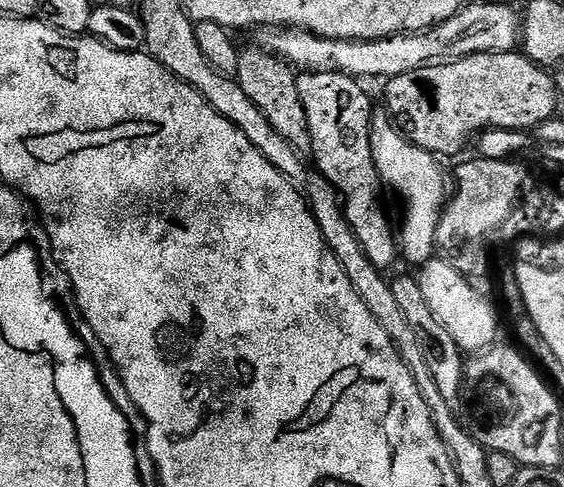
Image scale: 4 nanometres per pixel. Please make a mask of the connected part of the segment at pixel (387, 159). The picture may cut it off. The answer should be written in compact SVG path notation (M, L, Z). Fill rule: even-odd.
M384 112L372 115L370 148L374 164L380 173L380 181L391 193L393 190L404 201L404 227L401 230L399 227L398 230L398 246L402 251L403 261L405 258L413 268L422 267L437 257L436 233L440 215L446 207L444 174L439 166L441 163L437 155L418 148L411 140L405 138L397 130L395 122Z

